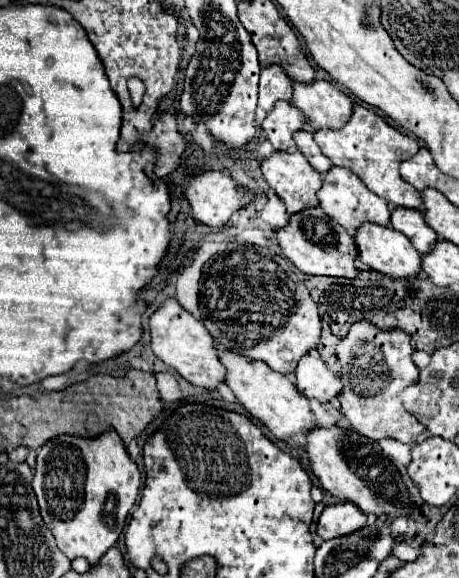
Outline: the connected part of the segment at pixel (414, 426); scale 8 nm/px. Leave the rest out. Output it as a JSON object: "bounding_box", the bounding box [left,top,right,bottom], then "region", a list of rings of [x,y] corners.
{"bounding_box":[336,323,426,445],"region":[[[354,323],[350,333],[338,343],[336,347],[336,355],[340,361],[340,377],[344,383],[344,393],[338,397],[340,403],[340,411],[346,415],[346,419],[352,423],[354,431],[358,431],[360,435],[372,439],[372,441],[382,441],[386,437],[396,439],[400,443],[408,443],[412,445],[416,441],[416,437],[426,429],[414,415],[410,415],[404,405],[402,405],[402,397],[400,393],[418,381],[418,369],[412,363],[412,341],[404,331],[378,331],[374,325],[370,323]]]}

